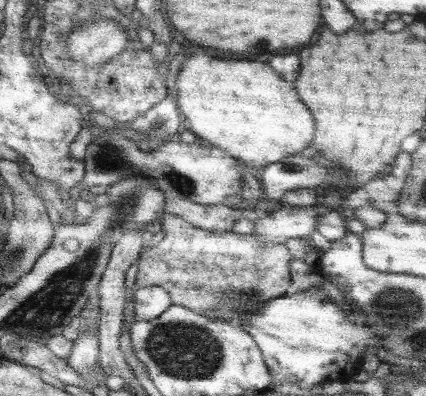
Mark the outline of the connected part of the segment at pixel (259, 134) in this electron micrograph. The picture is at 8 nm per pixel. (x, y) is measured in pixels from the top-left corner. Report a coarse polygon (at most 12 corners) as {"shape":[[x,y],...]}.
{"shape":[[199,51],[175,91],[187,129],[267,169],[313,141],[269,63]]}

